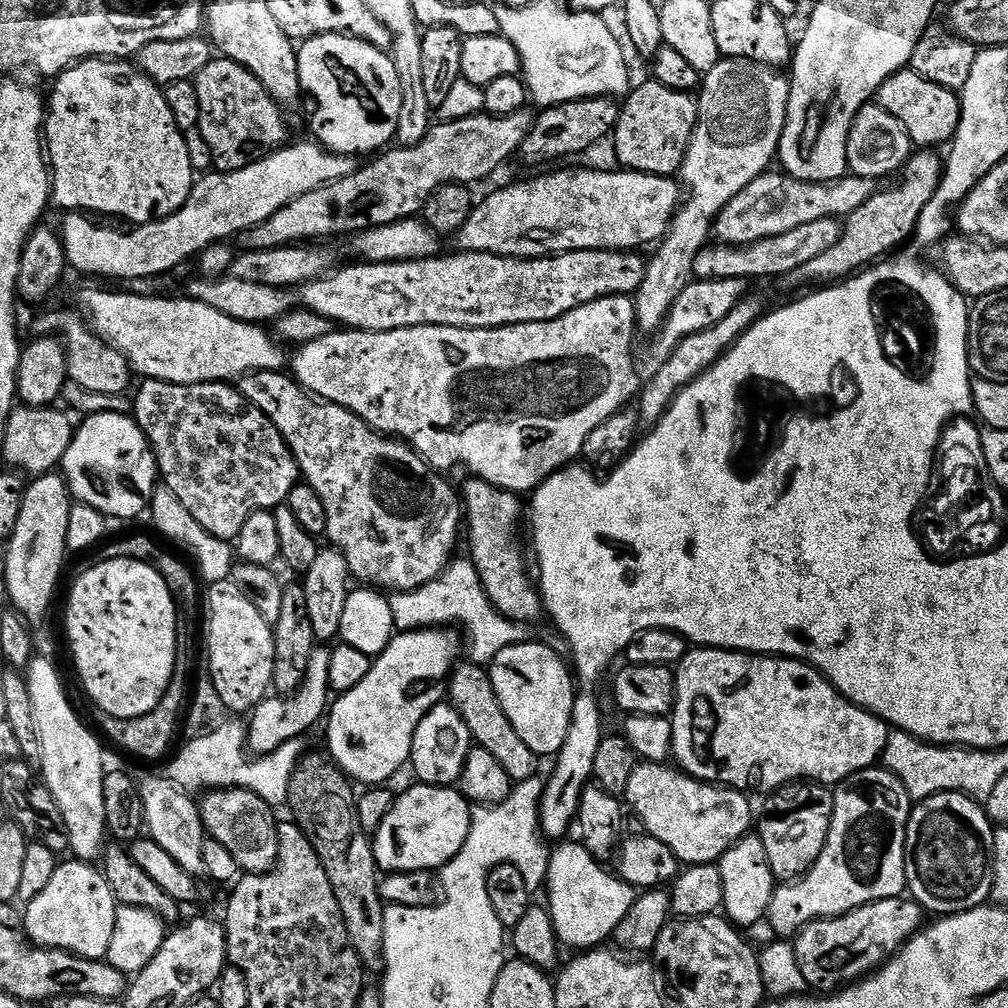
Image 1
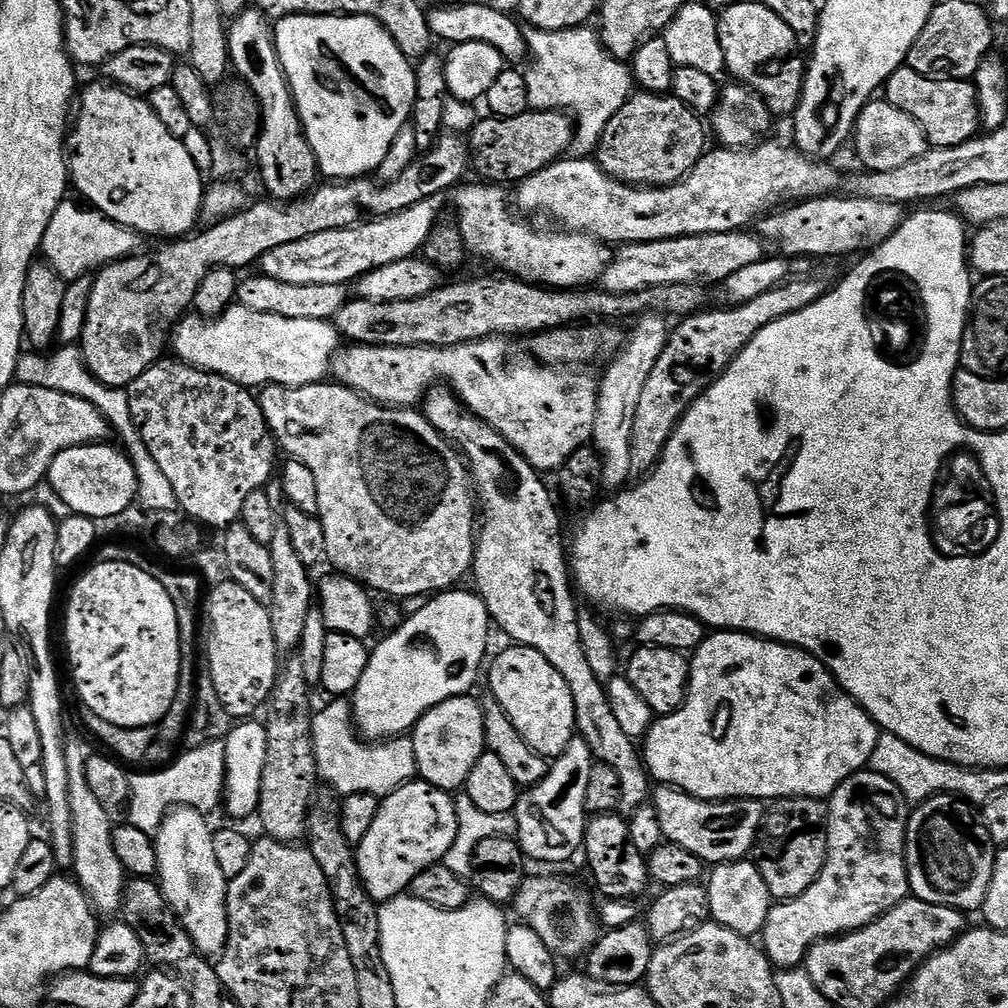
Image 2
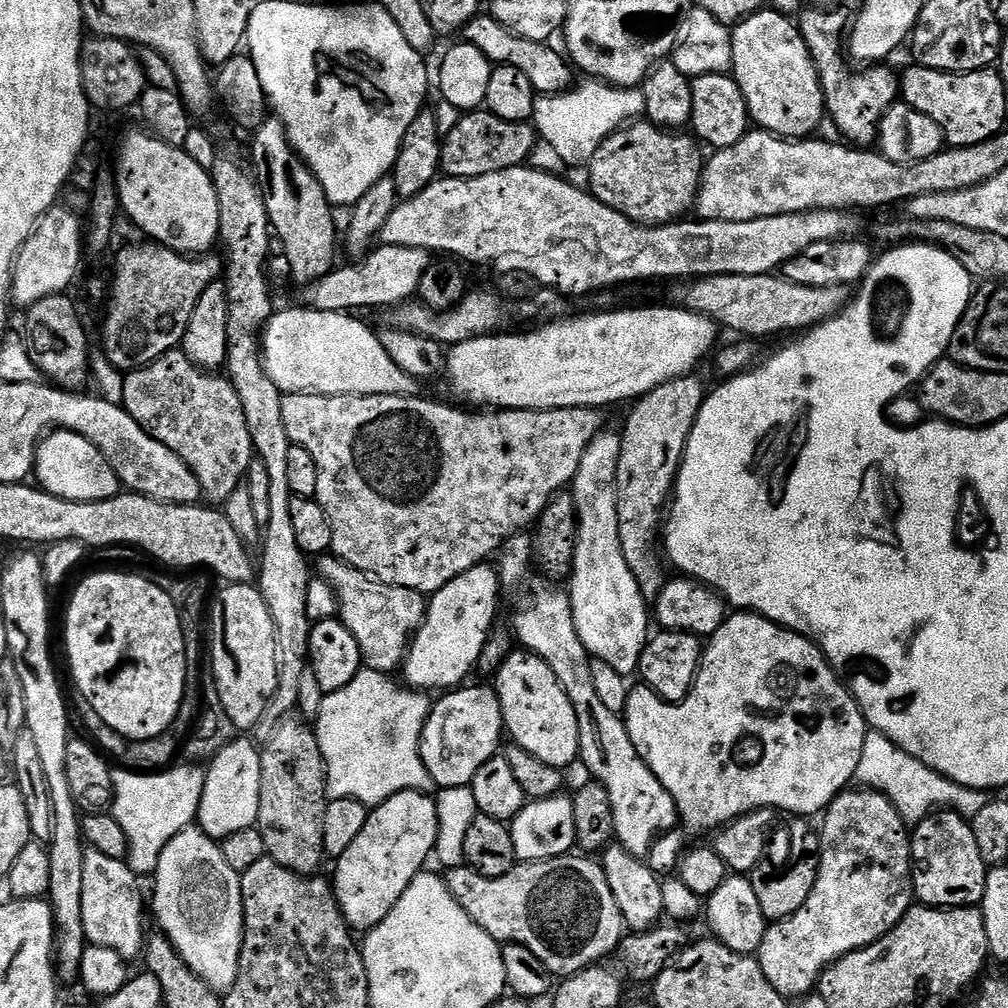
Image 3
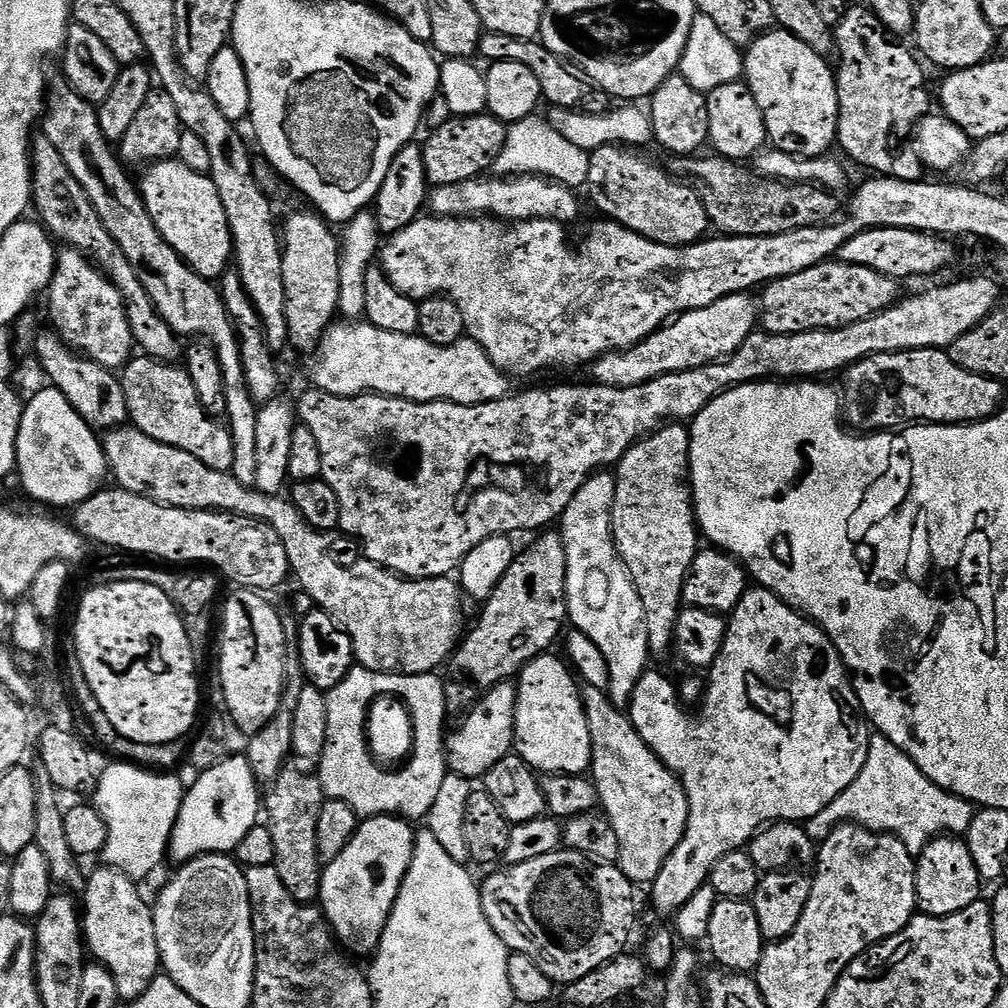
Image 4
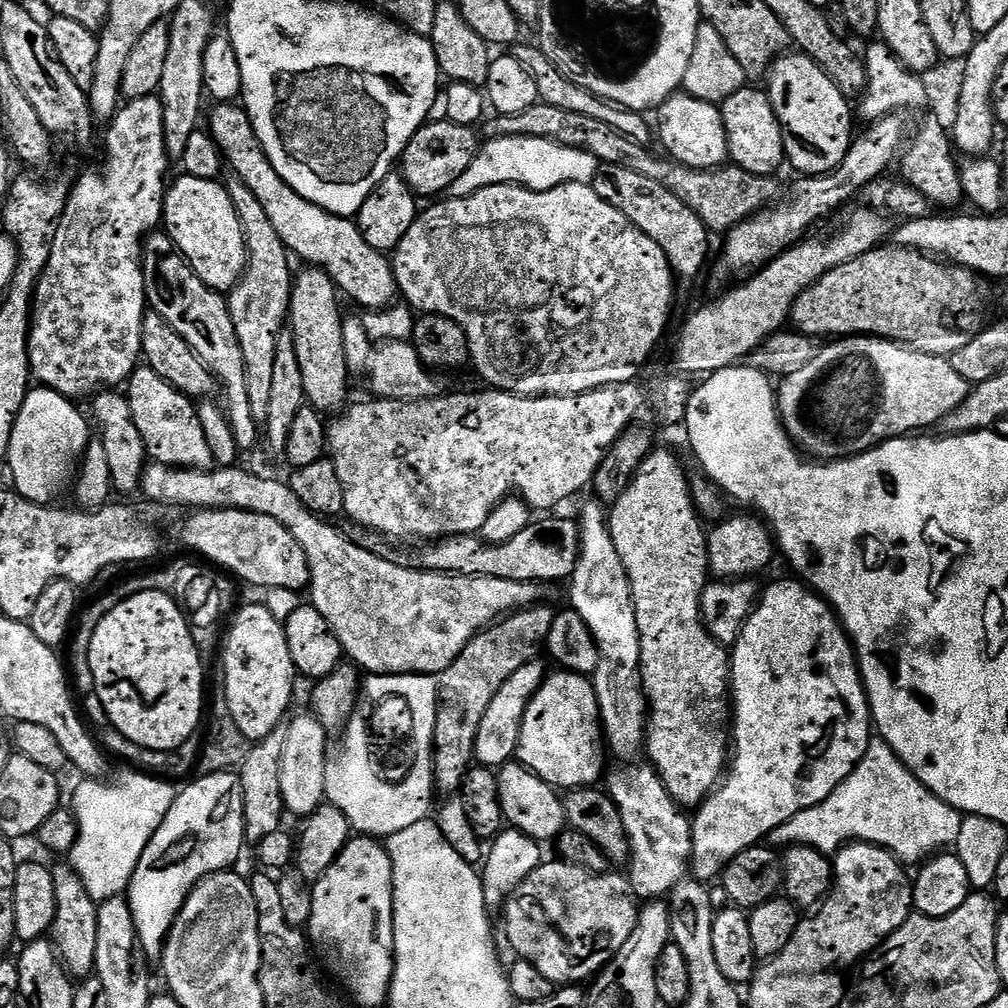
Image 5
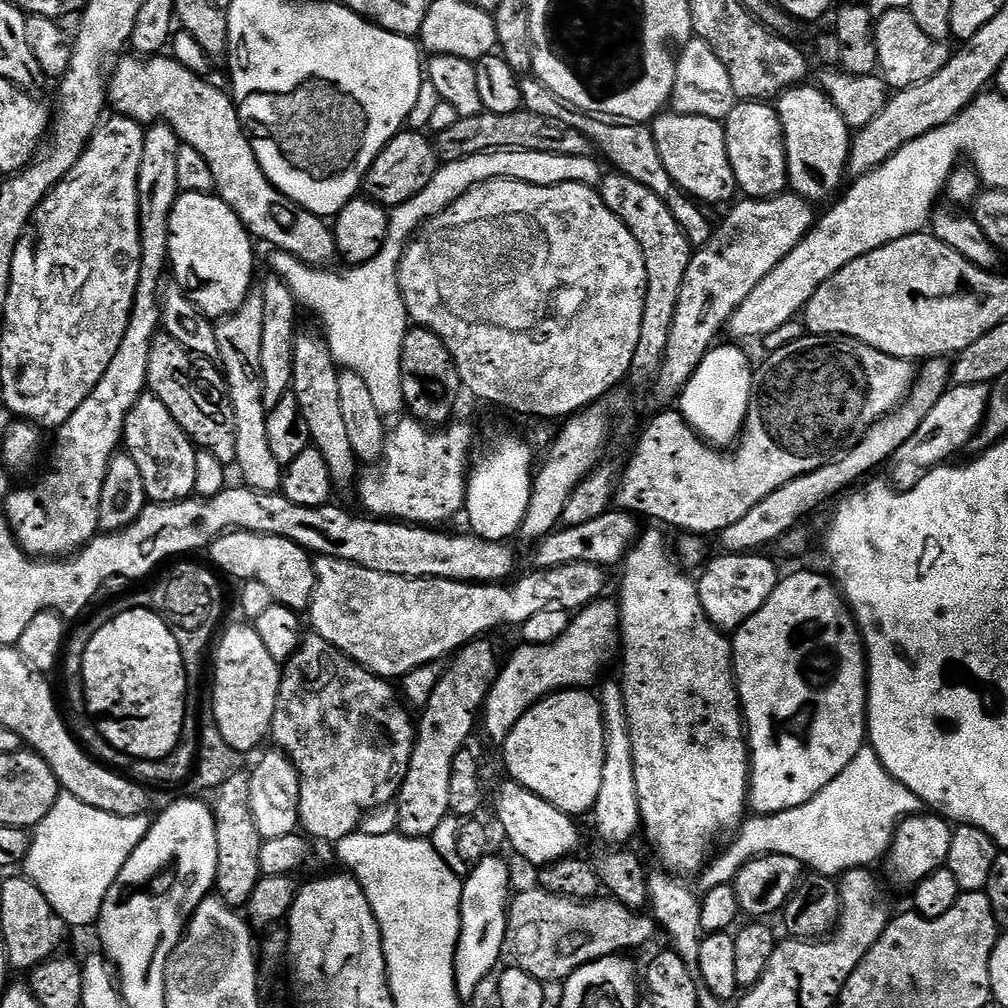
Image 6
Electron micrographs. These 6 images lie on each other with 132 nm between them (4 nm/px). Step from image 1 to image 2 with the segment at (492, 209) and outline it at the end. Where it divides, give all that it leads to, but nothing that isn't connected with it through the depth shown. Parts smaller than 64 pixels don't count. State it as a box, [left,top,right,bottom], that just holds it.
[514,142,840,246]

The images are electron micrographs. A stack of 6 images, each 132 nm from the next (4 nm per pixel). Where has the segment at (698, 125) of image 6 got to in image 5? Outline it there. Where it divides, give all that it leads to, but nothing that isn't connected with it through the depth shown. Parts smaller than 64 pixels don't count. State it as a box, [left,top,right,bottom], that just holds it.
[654,90,729,168]

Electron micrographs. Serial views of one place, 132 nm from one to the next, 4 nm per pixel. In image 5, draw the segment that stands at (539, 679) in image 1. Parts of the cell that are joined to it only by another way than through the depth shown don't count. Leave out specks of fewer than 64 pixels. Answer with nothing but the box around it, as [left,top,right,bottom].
[519,670,606,790]

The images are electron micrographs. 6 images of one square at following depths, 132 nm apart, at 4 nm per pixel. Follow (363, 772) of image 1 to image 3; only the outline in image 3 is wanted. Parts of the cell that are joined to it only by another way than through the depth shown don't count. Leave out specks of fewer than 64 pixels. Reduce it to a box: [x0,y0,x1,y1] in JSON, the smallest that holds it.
[402,562,502,690]

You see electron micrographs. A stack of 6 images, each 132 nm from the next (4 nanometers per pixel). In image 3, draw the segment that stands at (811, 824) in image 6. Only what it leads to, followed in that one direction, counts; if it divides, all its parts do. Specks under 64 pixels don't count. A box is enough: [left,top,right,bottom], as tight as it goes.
[855,730,990,826]

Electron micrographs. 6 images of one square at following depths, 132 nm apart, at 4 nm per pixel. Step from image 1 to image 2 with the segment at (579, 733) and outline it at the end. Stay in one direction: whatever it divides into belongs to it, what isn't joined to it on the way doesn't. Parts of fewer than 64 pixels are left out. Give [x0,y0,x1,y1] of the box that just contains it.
[515,734,594,864]

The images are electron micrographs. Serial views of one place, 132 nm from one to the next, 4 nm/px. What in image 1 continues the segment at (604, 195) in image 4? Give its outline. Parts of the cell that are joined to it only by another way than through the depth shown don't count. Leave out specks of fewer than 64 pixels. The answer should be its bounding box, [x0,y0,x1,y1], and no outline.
[612,80,700,177]

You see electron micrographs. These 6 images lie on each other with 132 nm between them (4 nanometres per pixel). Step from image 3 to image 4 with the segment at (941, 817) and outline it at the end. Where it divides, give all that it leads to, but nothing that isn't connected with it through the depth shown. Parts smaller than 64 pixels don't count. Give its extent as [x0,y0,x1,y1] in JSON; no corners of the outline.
[915,834,982,916]

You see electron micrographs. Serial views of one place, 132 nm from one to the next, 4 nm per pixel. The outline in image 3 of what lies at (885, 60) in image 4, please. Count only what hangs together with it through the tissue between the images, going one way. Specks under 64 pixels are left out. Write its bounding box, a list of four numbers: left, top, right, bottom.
[798,6,900,146]

